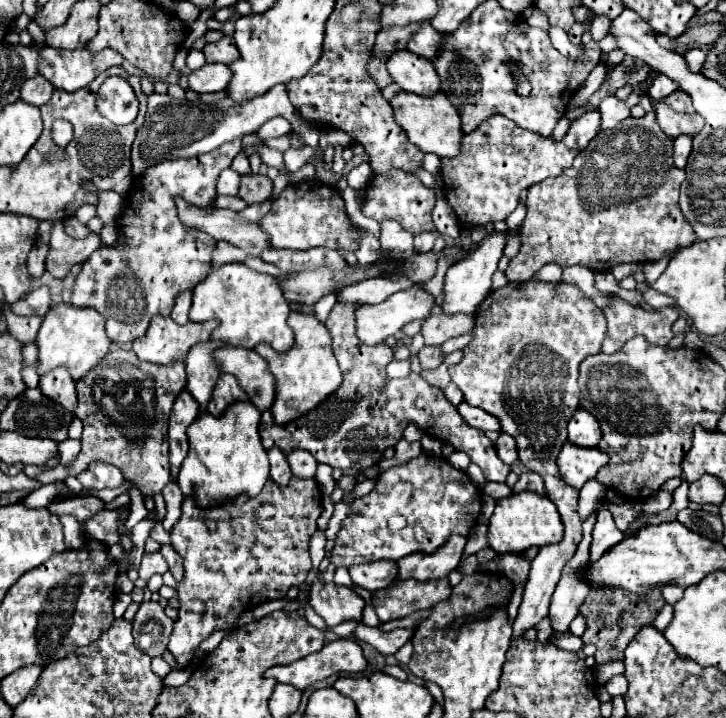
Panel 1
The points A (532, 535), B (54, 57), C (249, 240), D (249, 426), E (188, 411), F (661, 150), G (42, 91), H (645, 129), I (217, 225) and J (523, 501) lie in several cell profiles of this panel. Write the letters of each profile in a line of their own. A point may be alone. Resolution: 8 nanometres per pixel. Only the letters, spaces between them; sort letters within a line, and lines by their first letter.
A J
B
C I
D
E
F H
G

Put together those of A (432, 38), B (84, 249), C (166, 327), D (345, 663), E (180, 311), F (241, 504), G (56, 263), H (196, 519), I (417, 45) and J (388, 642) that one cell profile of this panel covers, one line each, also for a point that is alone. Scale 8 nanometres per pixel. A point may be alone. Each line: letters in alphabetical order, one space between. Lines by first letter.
A I
B G
C
D
E
F H
J

